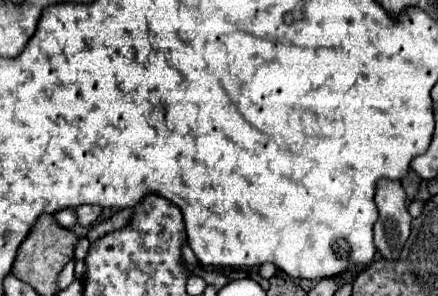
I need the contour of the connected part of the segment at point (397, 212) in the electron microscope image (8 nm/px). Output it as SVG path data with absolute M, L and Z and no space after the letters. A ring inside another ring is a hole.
M380 181L376 191L380 217L374 225L374 245L378 253L396 261L410 235L410 213L406 209L406 193L398 181Z

